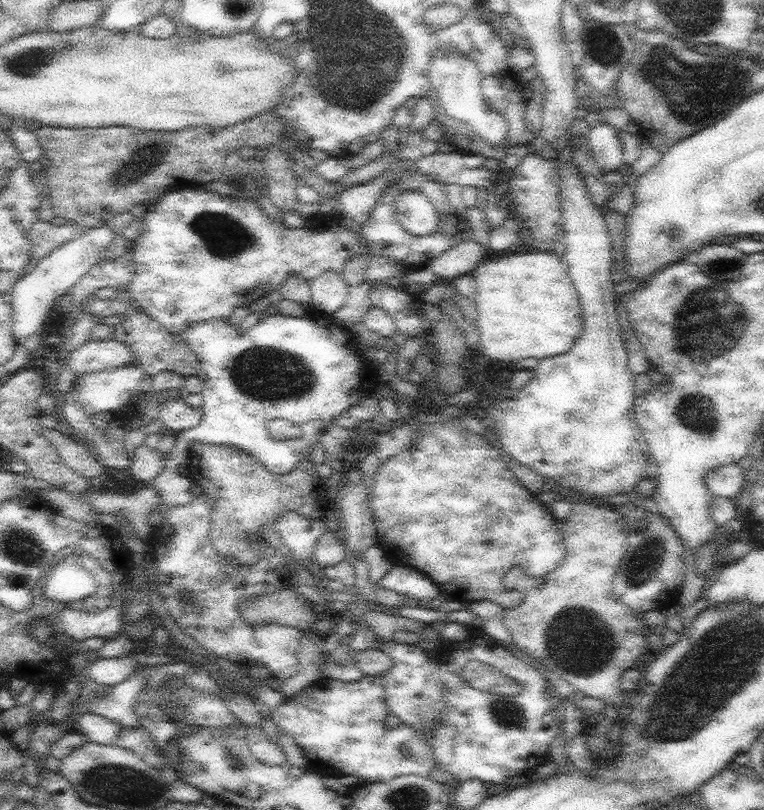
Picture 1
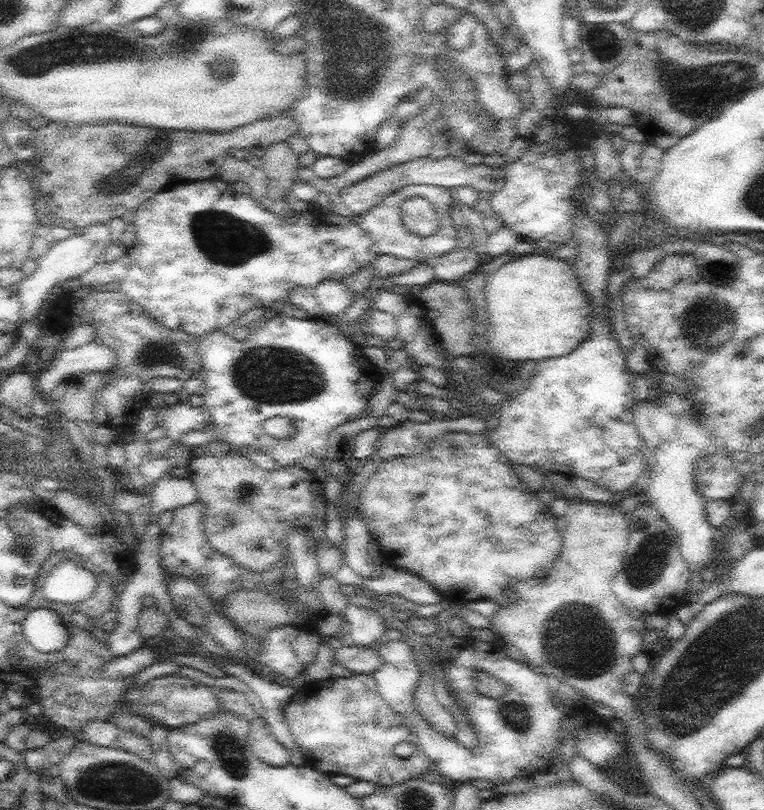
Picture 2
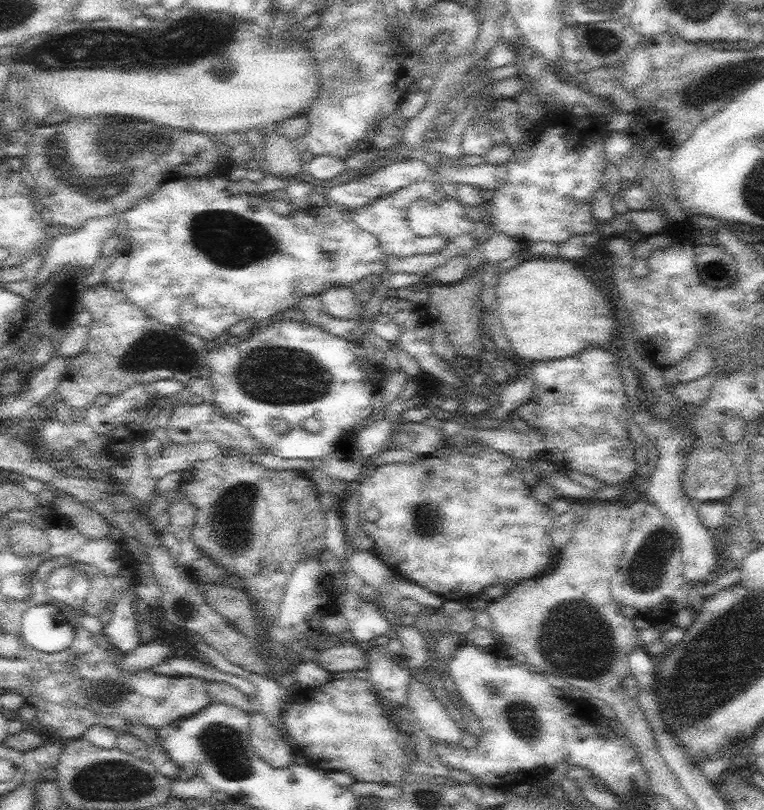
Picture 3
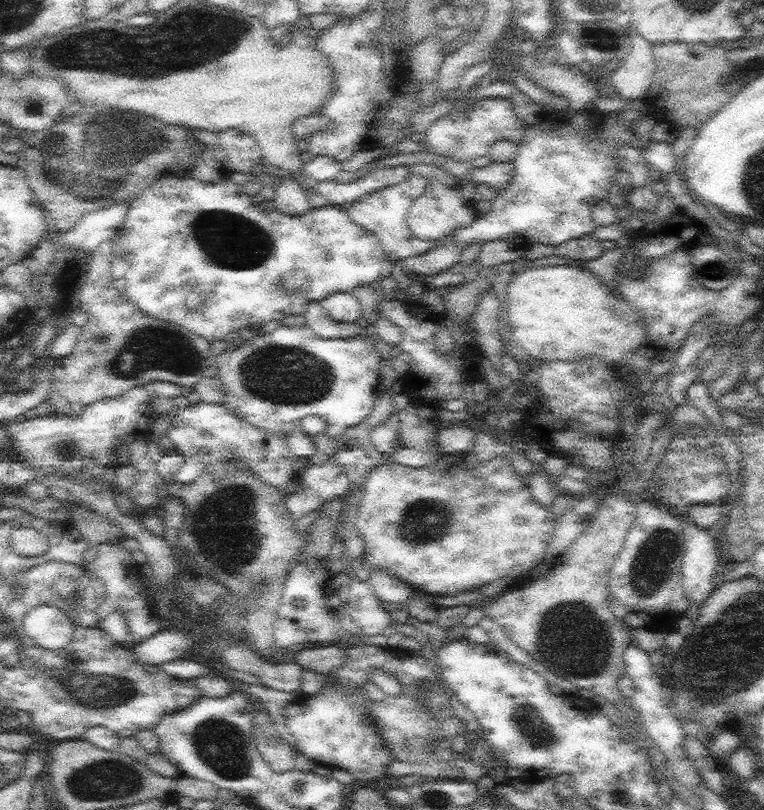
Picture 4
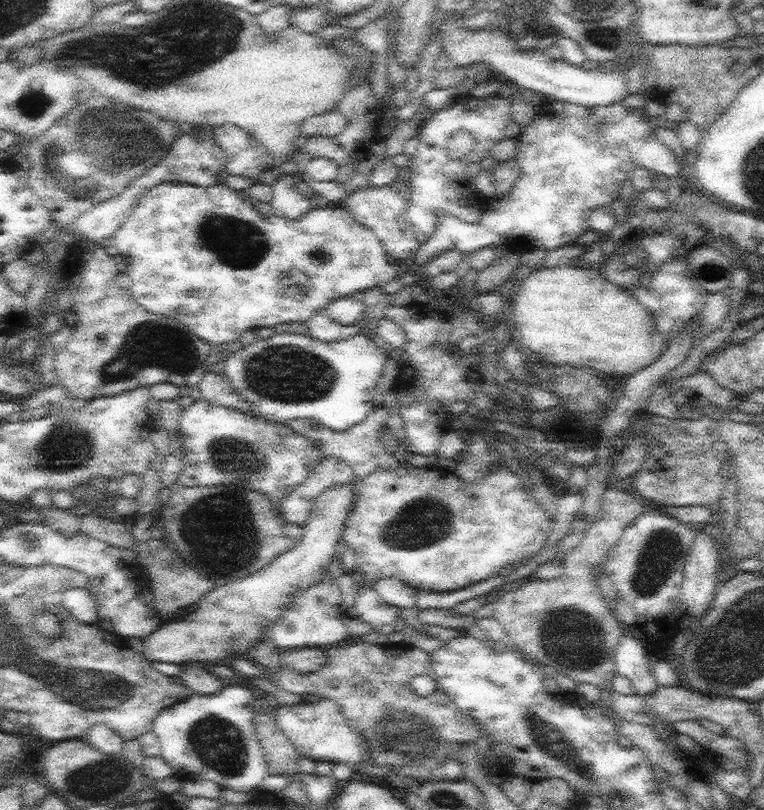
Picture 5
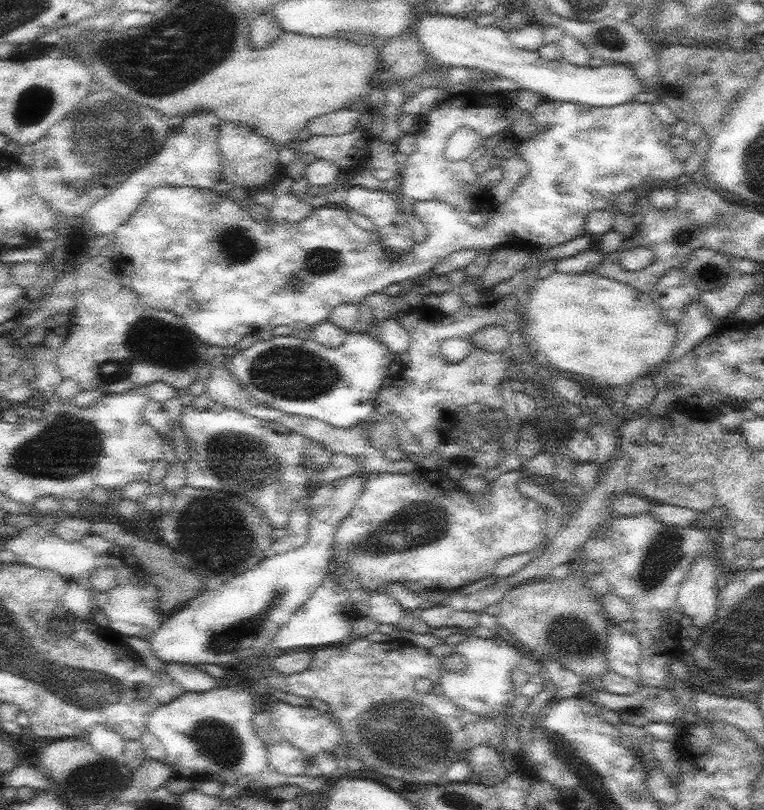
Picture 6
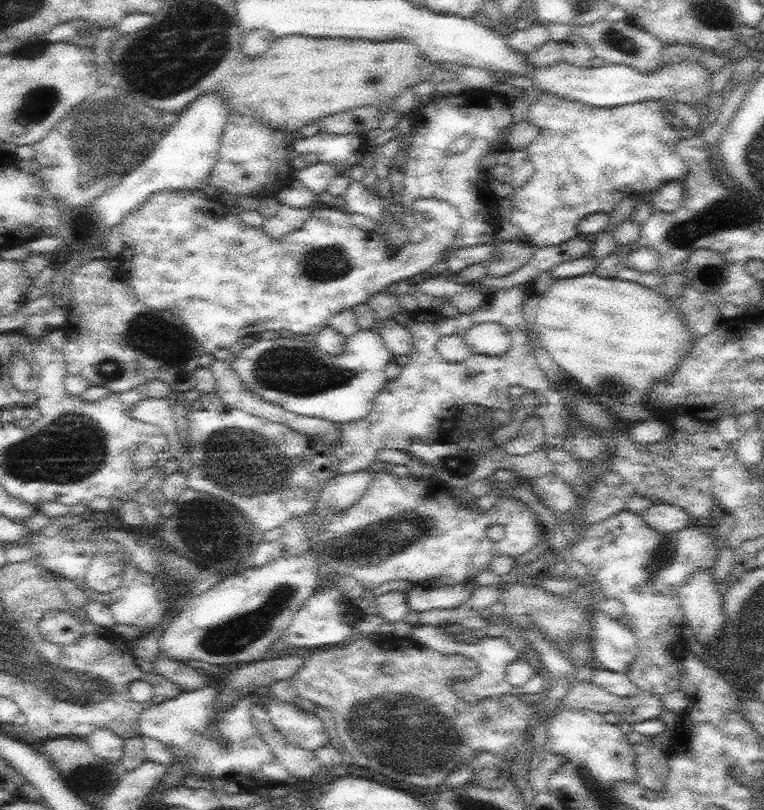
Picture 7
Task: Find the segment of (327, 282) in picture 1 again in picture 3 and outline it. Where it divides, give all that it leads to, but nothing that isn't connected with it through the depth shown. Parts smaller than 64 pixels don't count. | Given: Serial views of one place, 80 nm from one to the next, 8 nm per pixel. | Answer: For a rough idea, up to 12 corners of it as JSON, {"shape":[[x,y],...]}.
{"shape":[[350,286],[329,288],[320,296],[333,318],[361,315],[360,299]]}

